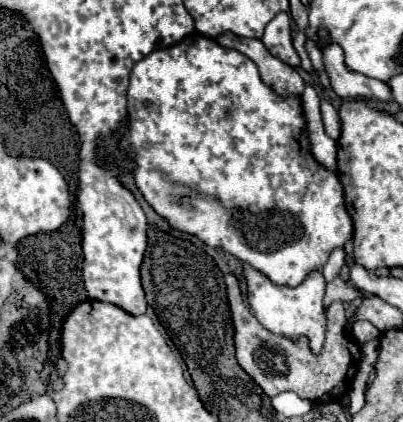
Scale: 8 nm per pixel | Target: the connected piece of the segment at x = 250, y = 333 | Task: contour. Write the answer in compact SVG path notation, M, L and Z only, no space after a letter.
M225 274L227 284L227 300L231 308L231 320L235 328L235 356L239 366L263 388L267 396L277 396L285 390L297 392L301 398L311 402L337 402L341 396L347 394L349 382L355 376L359 364L359 344L343 334L343 324L347 320L343 302L335 302L337 306L327 308L327 334L323 350L313 354L305 342L305 338L291 342L285 336L273 336L267 328L259 324L259 320L249 312L243 302L239 280L233 274Z

